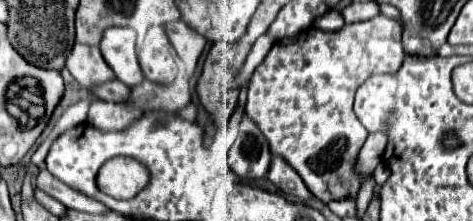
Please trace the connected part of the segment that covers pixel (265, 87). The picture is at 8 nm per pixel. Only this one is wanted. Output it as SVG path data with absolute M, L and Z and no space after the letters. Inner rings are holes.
M376 16L372 20L366 20L366 22L356 22L356 24L346 24L342 30L338 32L324 32L320 28L308 28L304 30L300 36L296 38L288 38L288 40L280 40L276 42L268 56L264 58L264 62L254 70L252 78L250 78L250 84L248 84L248 100L246 100L246 116L252 118L252 122L256 122L256 126L260 128L260 132L268 138L268 144L270 144L270 152L272 156L280 156L282 160L286 160L292 168L296 168L296 172L300 174L300 178L304 180L304 184L308 186L308 190L318 198L322 200L324 204L328 204L330 200L344 200L344 198L356 198L364 180L370 176L370 174L358 174L354 168L356 168L356 160L358 160L358 152L360 148L364 146L366 142L366 136L368 136L368 130L364 130L364 126L360 124L360 120L356 118L354 110L352 110L352 104L354 104L354 94L358 90L360 84L364 84L370 76L376 76L376 74L396 74L400 70L404 62L404 48L402 48L402 26L396 22L396 20L390 20L386 16Z

